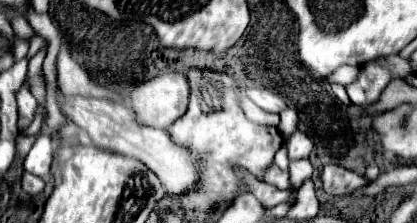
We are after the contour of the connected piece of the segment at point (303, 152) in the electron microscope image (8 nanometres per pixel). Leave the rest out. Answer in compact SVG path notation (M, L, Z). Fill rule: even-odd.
M297 129L289 138L286 138L284 146L287 148L290 161L294 161L309 158L314 142L309 142L308 135L304 131Z

